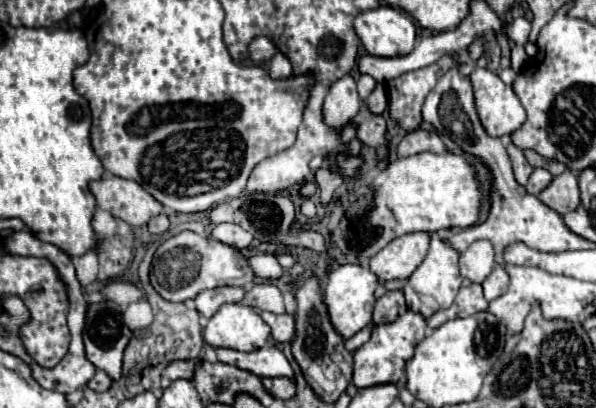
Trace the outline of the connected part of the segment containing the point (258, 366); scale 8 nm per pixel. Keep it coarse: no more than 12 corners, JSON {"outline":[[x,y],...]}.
{"outline":[[276,346],[254,352],[218,348],[220,362],[258,378],[290,378],[294,370]]}

